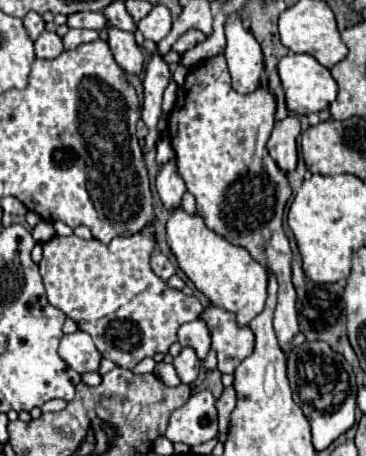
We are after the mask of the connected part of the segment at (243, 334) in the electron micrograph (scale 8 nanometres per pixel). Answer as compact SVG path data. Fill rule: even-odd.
M213 305L203 311L201 319L205 319L209 325L213 337L211 347L217 351L219 371L233 373L235 367L245 357L249 357L249 353L253 353L253 345L255 345L253 331L247 325L239 327L233 313Z

